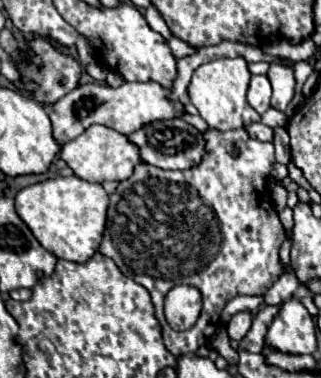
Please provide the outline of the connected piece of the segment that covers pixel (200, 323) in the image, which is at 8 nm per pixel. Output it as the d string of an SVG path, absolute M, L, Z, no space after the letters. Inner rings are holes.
M208 129L202 135L206 145L200 165L184 171L168 171L148 163L138 163L132 177L118 183L116 193L110 195L108 227L100 245L100 253L104 257L112 259L126 277L150 291L156 317L162 325L164 345L176 357L194 355L198 347L210 343L218 329L220 313L230 299L236 295L266 295L284 271L278 257L284 241L284 227L268 197L268 175L274 167L274 145L252 139L246 129ZM174 283L192 285L202 295L202 313L190 331L174 331L166 323L164 297Z

